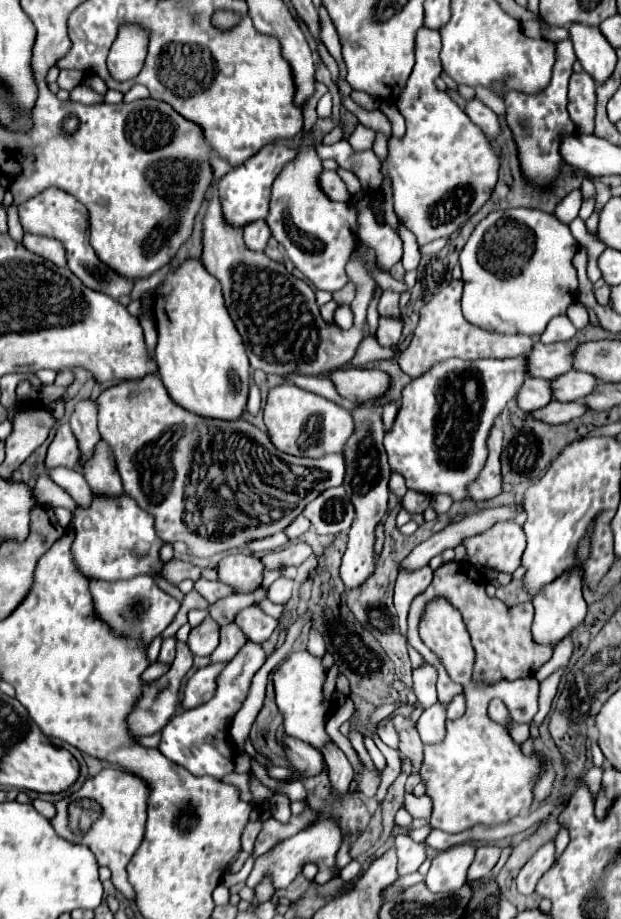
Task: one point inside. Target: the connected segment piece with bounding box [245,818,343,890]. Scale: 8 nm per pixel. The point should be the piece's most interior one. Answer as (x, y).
(319, 843)

